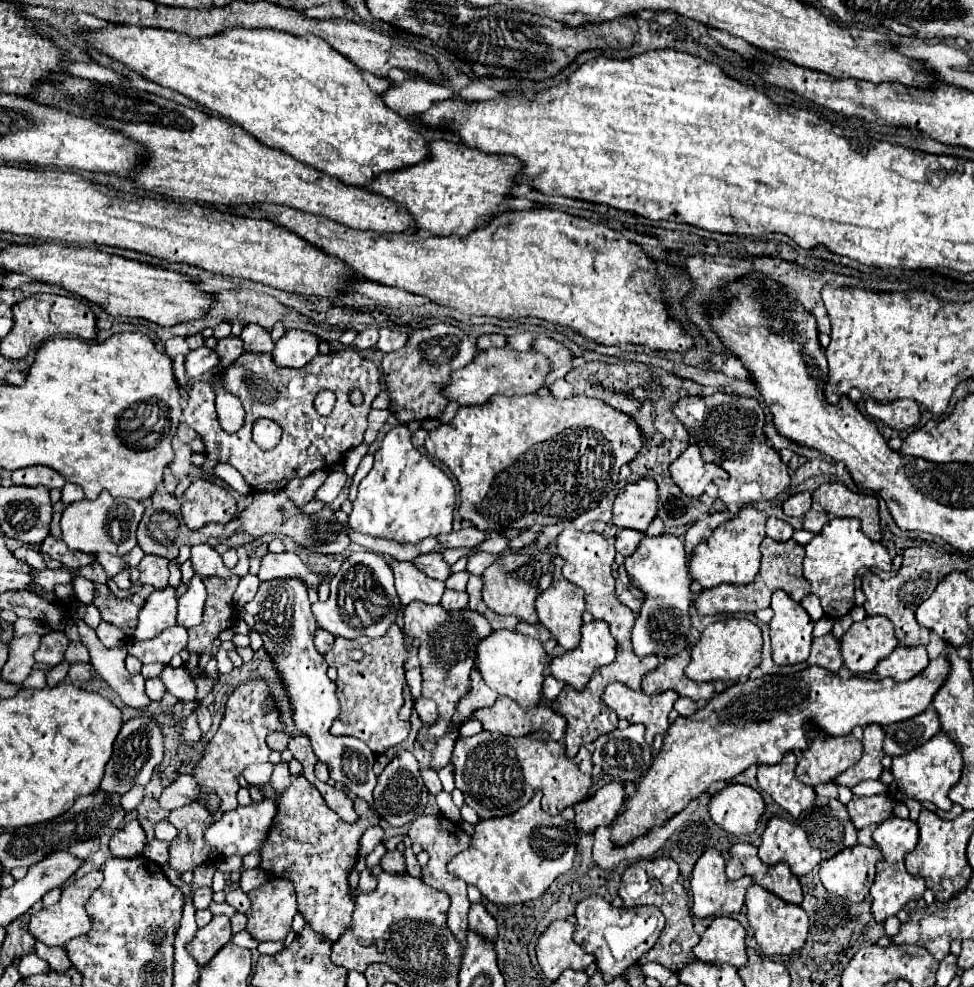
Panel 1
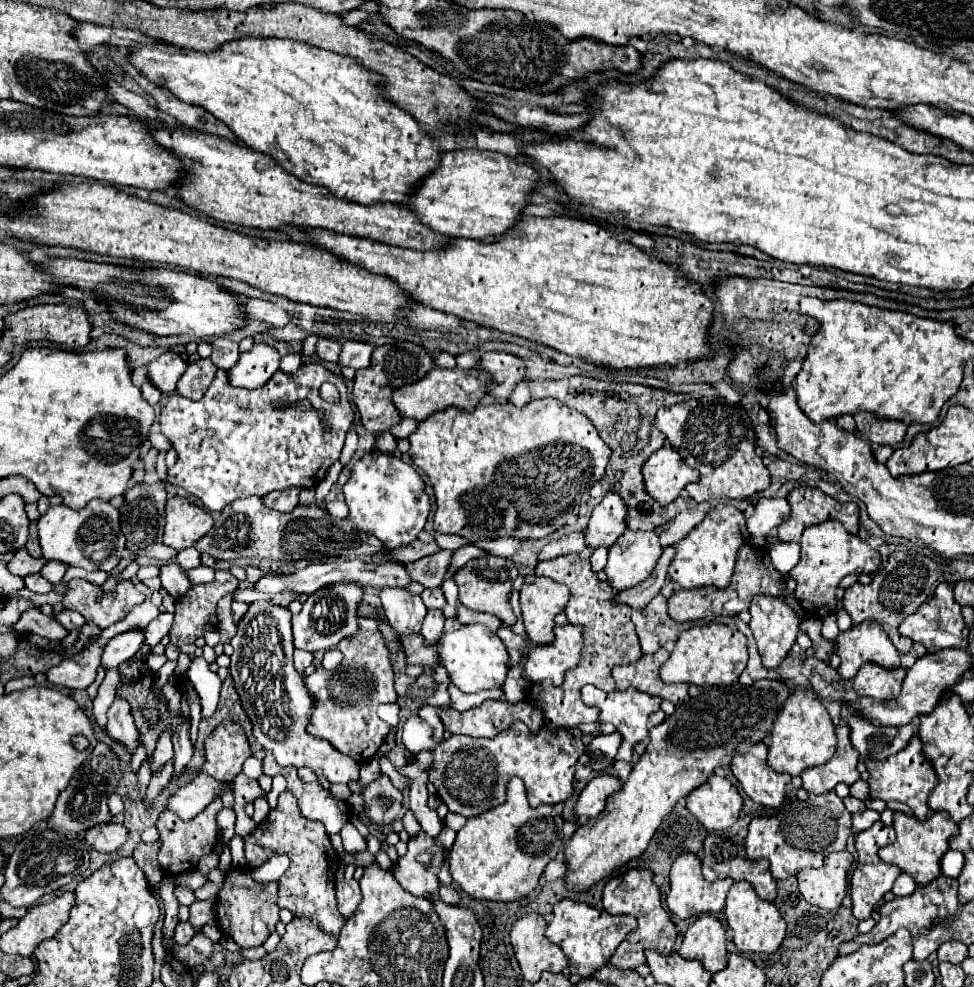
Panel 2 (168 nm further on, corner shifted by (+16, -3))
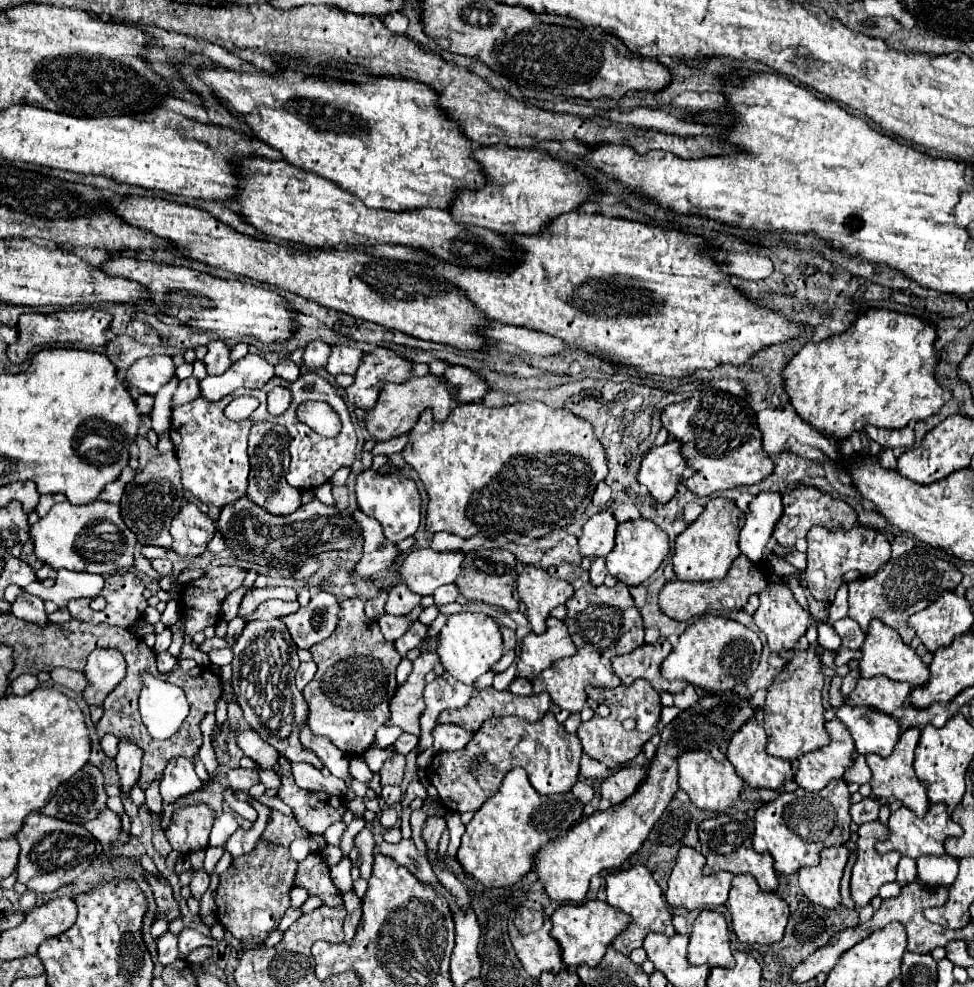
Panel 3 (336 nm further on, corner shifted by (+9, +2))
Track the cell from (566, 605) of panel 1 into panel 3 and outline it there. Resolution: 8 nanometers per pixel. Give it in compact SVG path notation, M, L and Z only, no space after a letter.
M525 566L517 576L517 594L527 608L531 630L541 634L549 612L571 598L573 586L565 580L551 578L543 568Z

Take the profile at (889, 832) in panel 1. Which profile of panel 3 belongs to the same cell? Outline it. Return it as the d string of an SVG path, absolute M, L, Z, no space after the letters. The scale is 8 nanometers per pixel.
M879 820L861 824L857 840L857 860L851 872L851 898L857 906L867 906L873 896L877 896L879 888L885 882L895 880L897 862L901 858L899 852L877 854L873 850L877 840L889 836L889 828L883 826Z

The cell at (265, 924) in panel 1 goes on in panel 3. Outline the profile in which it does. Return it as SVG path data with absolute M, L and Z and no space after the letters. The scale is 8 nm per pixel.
M259 838L255 850L233 858L233 864L221 874L221 882L215 892L219 924L243 944L263 944L291 906L289 892L295 886L295 870L297 862L291 858L289 848L275 846Z

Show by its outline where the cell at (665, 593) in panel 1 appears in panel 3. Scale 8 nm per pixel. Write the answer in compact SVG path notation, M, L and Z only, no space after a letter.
M637 518L621 522L617 526L615 548L605 556L605 566L611 576L625 582L627 586L639 586L659 568L659 564L665 560L667 554L669 554L667 532L661 530L657 524L653 524L651 520Z

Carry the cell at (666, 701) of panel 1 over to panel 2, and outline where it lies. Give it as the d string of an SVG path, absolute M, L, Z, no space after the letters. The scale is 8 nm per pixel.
M586 685L582 689L582 701L586 705L598 707L600 709L600 721L610 721L622 733L622 745L620 745L620 751L616 755L616 759L622 759L622 761L630 761L634 745L648 737L648 725L646 725L648 723L648 715L658 711L660 703L662 703L660 697L654 697L654 695L648 695L648 693L640 693L640 691L634 691L634 689L612 691L612 693L606 695L602 689L598 689L594 685Z

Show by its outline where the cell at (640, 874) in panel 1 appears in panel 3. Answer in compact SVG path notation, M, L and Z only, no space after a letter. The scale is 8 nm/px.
M633 866L629 870L617 870L617 872L607 874L605 892L607 892L607 904L611 904L613 908L619 908L619 910L623 910L625 914L631 916L631 926L627 930L623 930L623 934L619 934L611 942L617 952L629 956L631 950L643 946L643 938L649 932L661 932L661 934L667 934L667 936L675 934L673 924L671 924L669 906L663 900L659 884L653 880L653 874L645 866Z

